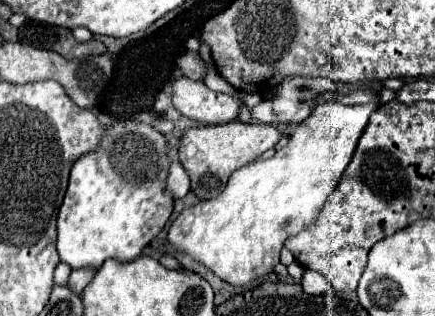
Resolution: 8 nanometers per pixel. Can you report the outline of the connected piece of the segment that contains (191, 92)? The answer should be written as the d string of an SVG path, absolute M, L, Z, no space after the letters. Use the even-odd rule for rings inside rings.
M181 77L173 83L173 105L181 111L181 115L203 125L221 125L235 121L241 103L241 95L235 99L211 91L203 81Z

